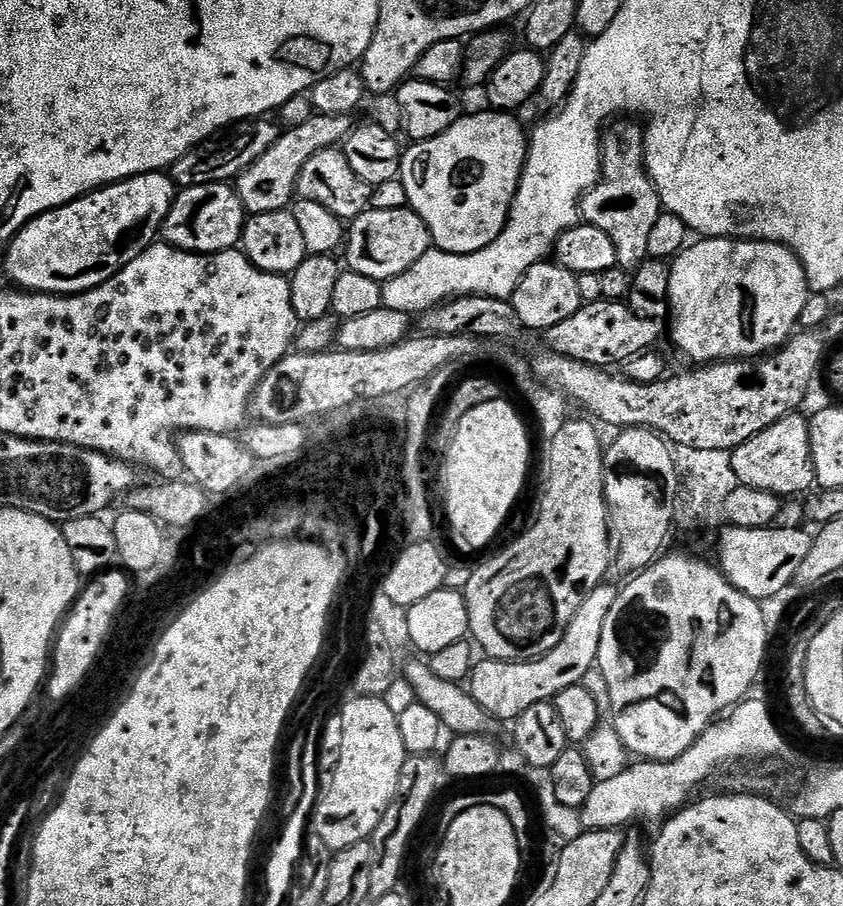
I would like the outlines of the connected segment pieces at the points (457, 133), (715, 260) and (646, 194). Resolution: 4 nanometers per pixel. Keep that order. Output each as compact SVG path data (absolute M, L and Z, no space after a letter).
M483 110L460 117L450 130L438 134L438 138L412 142L403 149L400 157L400 175L398 179L406 186L408 207L417 212L426 222L432 235L433 245L441 252L450 254L474 254L498 234L508 221L508 212L512 209L512 199L520 185L520 176L524 173L524 159L528 156L529 137L526 128L519 124L515 115L495 110Z
M731 236L700 238L695 242L689 243L684 251L675 257L675 260L671 263L671 289L668 292L670 321L672 320L672 340L690 359L696 360L692 362L703 366L715 364L721 360L750 360L774 352L788 340L791 340L800 322L802 306L806 306L810 295L806 270L802 266L799 257L793 254L792 249L787 248L784 244L770 242L769 240L738 240Z
M620 118L603 129L600 142L600 183L595 184L580 202L583 223L598 226L598 230L603 230L609 236L610 242L614 242L617 265L629 270L639 268L643 261L649 259L650 234L662 211L660 195L644 165L644 129L635 122L632 118Z

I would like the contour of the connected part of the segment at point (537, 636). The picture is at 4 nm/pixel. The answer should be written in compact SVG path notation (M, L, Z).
M565 419L557 433L547 441L544 489L536 504L536 521L509 548L490 557L481 568L477 567L470 584L463 590L470 614L468 630L478 648L480 643L485 657L493 660L536 660L554 650L554 646L562 642L562 634L566 634L584 597L605 583L607 576L604 575L608 568L610 572L608 503L604 500L606 448L603 443L600 445L597 425L588 420Z

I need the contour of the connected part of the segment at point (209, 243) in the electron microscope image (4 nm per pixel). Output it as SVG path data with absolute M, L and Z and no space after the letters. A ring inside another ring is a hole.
M229 183L195 184L177 193L164 220L161 237L186 252L216 253L235 249L244 239L246 213L242 198Z

